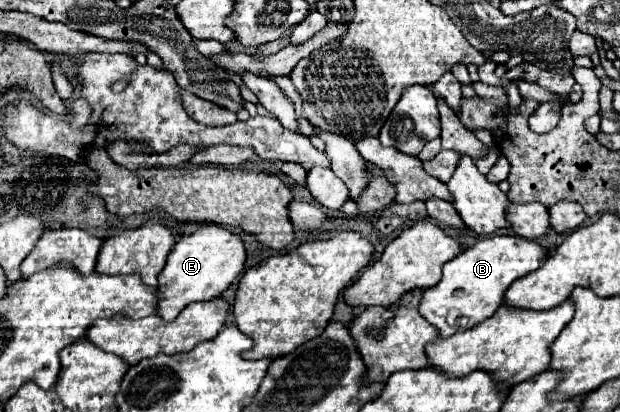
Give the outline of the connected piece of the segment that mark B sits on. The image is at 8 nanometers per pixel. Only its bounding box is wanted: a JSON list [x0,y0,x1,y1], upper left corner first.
[420,234,546,338]

